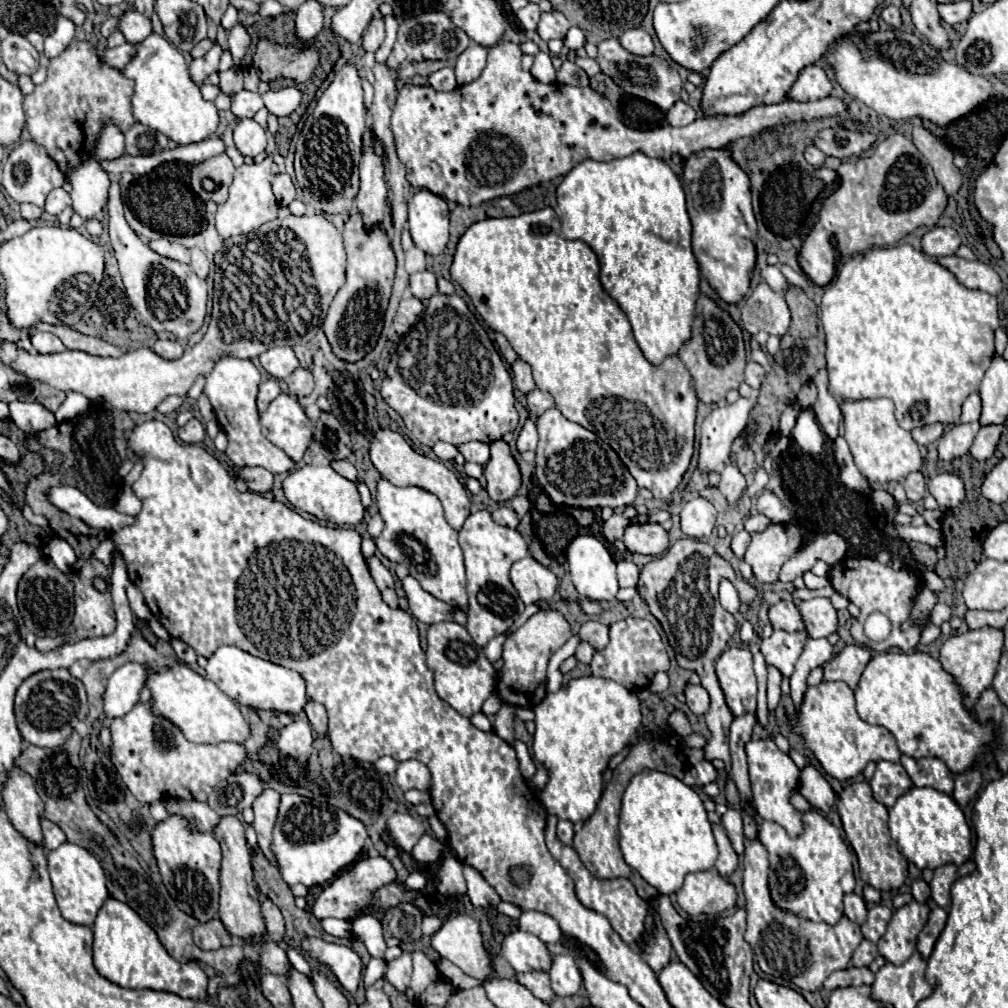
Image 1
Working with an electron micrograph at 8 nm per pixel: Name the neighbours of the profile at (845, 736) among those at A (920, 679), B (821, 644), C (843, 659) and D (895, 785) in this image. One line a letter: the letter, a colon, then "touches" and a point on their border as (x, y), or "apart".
A: touches (875, 724)
B: touches (802, 697)
C: touches (841, 681)
D: touches (888, 761)

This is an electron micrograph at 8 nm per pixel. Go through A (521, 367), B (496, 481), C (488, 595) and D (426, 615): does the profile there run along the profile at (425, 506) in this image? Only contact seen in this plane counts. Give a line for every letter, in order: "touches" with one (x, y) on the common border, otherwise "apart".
A: apart
B: apart
C: touches (464, 570)
D: touches (434, 595)

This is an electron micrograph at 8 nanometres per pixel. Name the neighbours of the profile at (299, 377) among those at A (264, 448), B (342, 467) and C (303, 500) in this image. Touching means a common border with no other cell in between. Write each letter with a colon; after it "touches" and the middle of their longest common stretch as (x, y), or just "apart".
A: apart
B: apart
C: apart

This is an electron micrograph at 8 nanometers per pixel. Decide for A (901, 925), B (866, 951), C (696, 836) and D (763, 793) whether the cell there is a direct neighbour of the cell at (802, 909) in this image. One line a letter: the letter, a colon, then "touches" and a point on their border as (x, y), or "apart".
A: apart
B: apart
C: apart
D: touches (785, 829)

